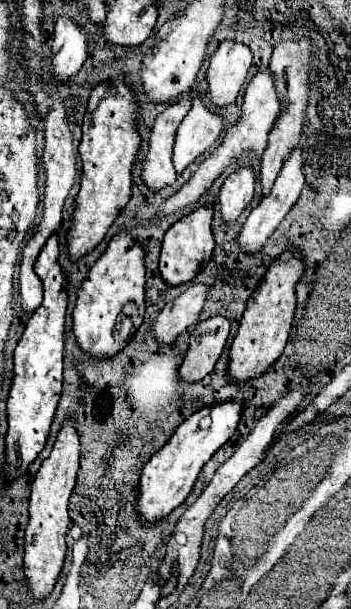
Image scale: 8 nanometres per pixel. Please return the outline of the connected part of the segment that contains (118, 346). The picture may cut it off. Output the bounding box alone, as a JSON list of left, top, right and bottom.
[73,231,145,359]

